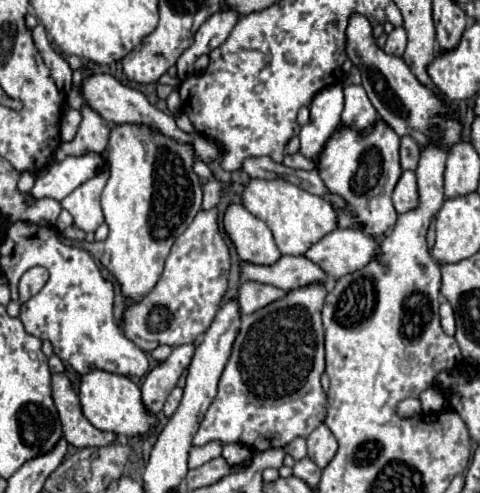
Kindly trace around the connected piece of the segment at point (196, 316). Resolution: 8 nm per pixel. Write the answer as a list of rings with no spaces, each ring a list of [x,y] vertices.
[[[200,210],[192,224],[180,234],[170,250],[166,268],[156,286],[140,300],[128,300],[122,314],[122,330],[144,352],[160,344],[182,346],[194,344],[212,324],[228,288],[230,254],[218,228],[218,210]]]

